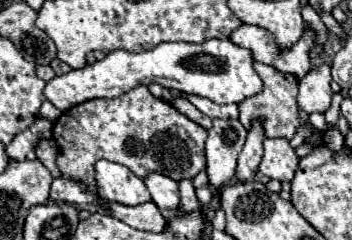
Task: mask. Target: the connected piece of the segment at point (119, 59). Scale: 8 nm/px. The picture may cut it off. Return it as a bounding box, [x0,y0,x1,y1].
[45,39,263,111]

